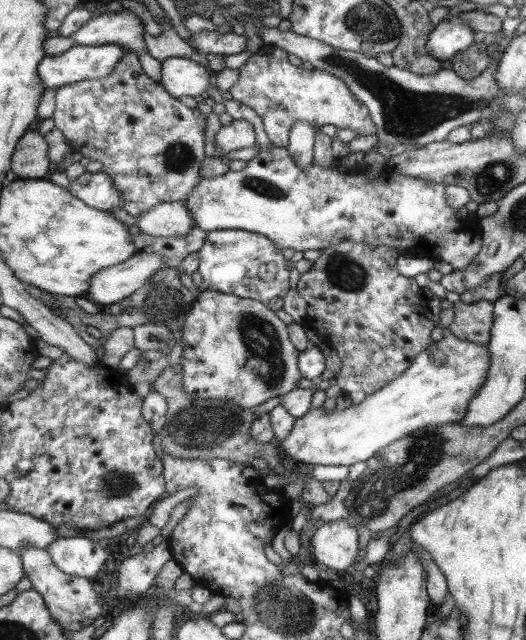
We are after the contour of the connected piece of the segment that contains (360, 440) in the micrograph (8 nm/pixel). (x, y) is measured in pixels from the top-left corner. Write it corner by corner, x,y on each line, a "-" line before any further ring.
448,329
442,330
442,339
434,342
433,345
444,355
444,361
440,365
436,365
436,361
430,359
430,355
428,355
430,349
426,349
414,358
408,370
402,372
397,379
385,387
366,396
360,403
354,404
354,406
350,404
349,407
340,409
340,411
335,407
334,410
328,410
328,412
322,410
320,406
310,408
302,417
295,418
290,434
278,441
282,452
290,459
308,463
308,465
343,465
348,467
358,461
365,462
382,448
412,431
426,426
458,423
466,414
466,406
469,405
470,398
474,394
478,394
477,390
486,378
486,370
490,369
490,353
487,345
478,345
478,343
472,343
466,339
458,339

